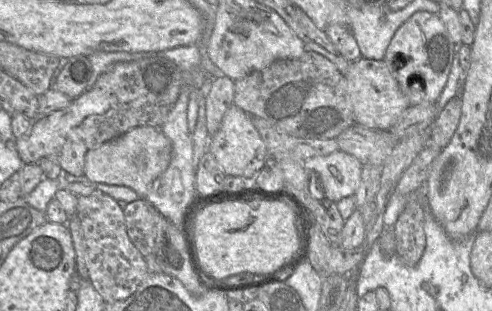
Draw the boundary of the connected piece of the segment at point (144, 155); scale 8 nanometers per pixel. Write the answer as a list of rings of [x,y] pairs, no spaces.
[[[135,127],[120,137],[89,150],[85,156],[84,175],[94,183],[127,186],[140,198],[146,198],[153,181],[169,166],[171,153],[171,142],[160,128]]]

